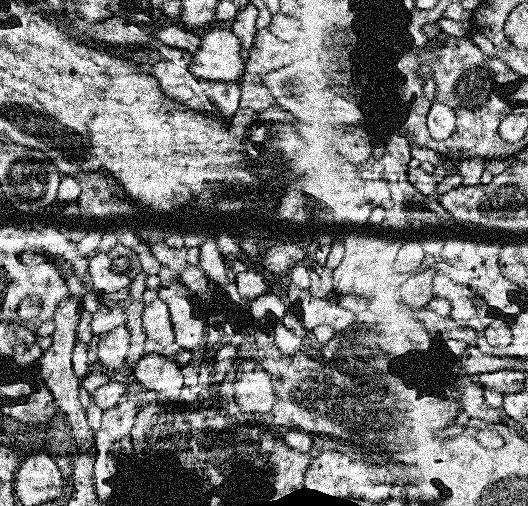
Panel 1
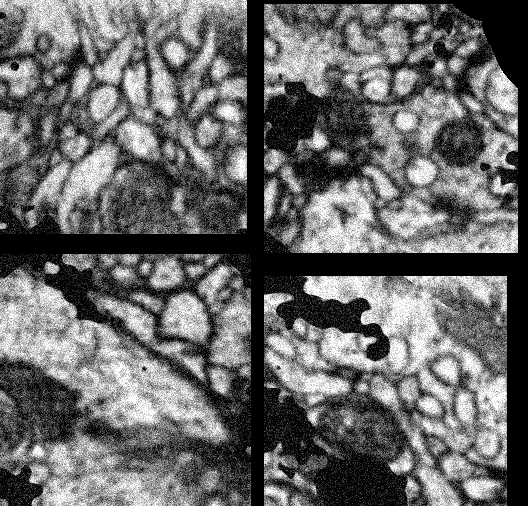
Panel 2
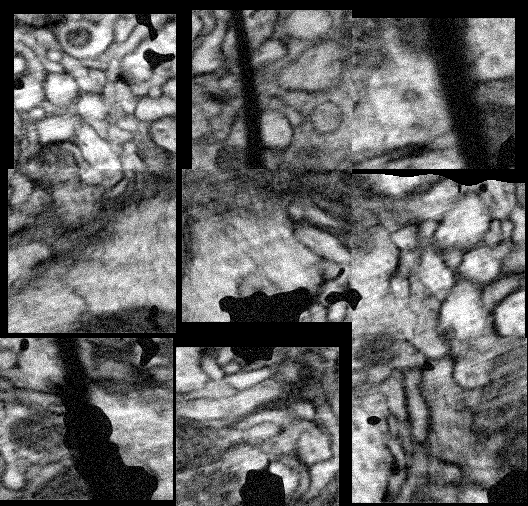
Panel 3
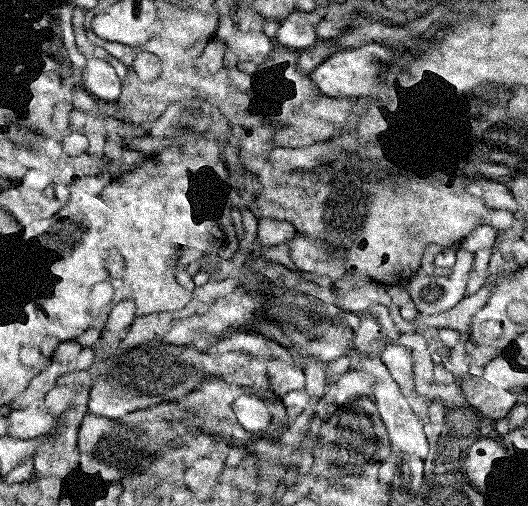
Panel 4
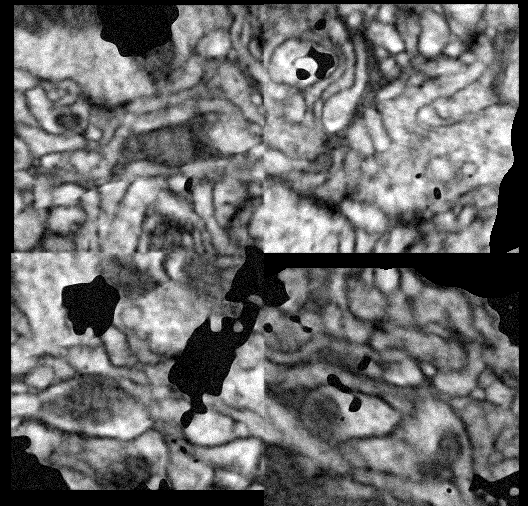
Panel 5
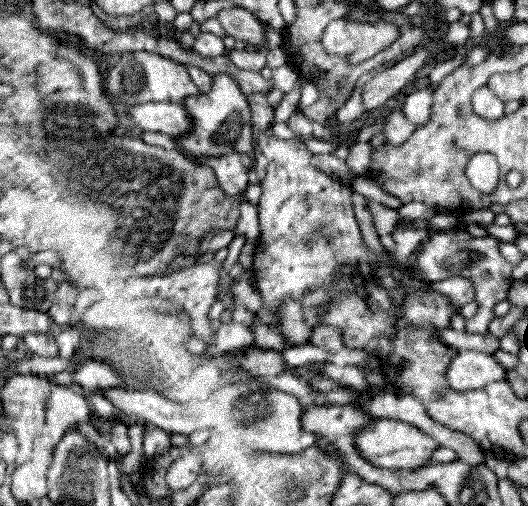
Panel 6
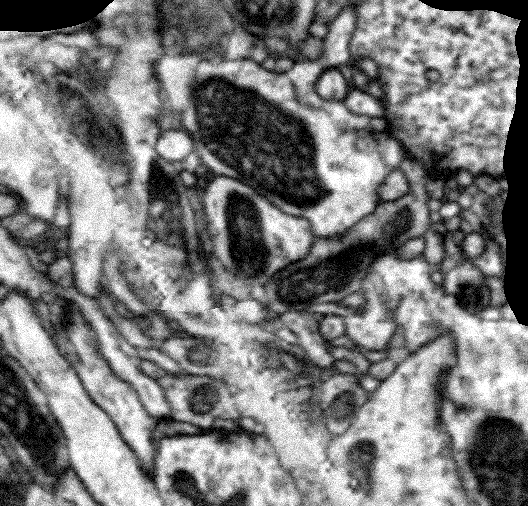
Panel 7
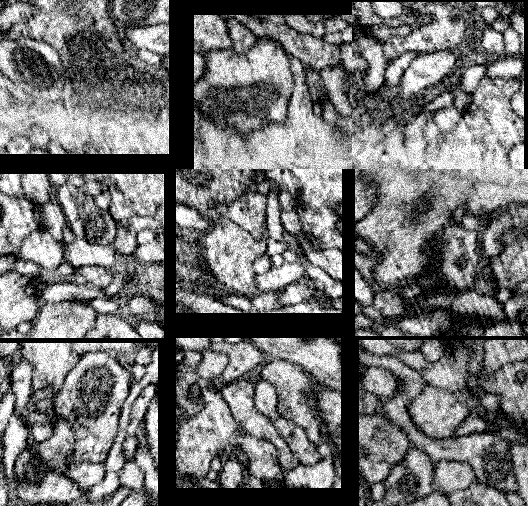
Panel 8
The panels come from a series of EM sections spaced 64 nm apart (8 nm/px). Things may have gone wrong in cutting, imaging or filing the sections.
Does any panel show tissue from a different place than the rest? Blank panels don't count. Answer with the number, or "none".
7

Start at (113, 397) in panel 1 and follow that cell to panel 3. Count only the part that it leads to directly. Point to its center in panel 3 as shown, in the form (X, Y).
(117, 136)

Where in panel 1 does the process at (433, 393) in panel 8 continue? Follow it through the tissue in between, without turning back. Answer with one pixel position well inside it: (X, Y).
(503, 382)

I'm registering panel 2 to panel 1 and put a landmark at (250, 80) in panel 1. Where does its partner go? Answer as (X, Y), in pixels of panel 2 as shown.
(216, 335)

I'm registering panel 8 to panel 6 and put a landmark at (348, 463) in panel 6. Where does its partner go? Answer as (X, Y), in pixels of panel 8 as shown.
(408, 429)

